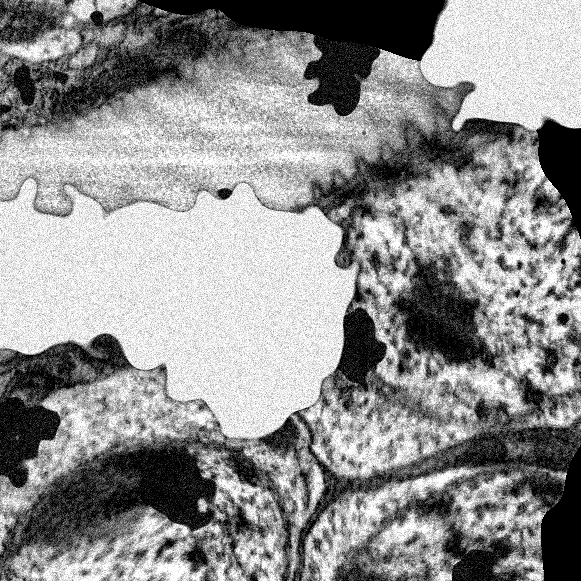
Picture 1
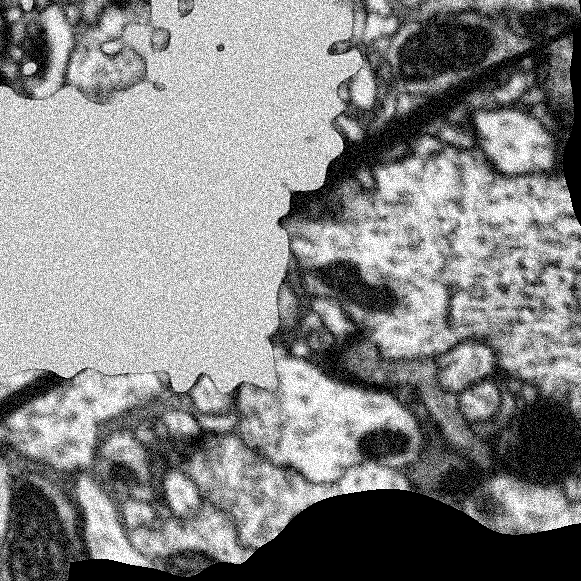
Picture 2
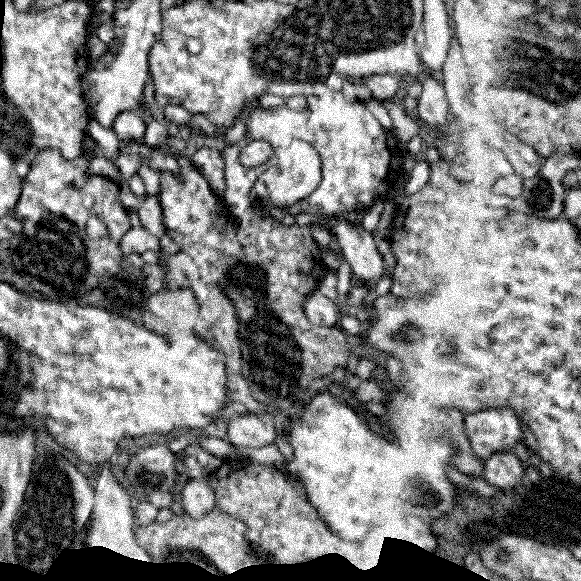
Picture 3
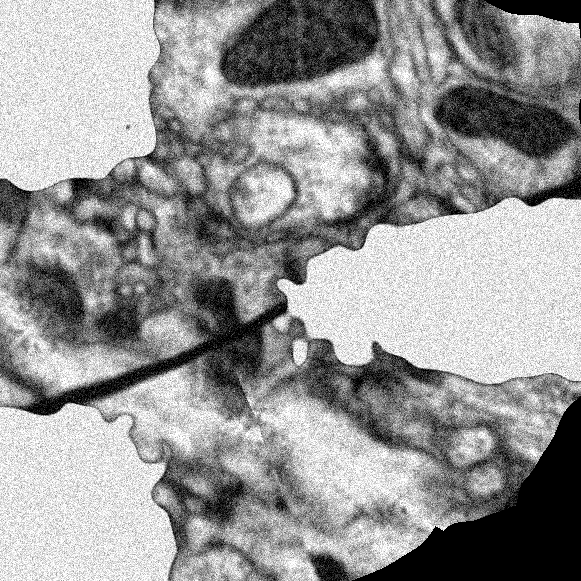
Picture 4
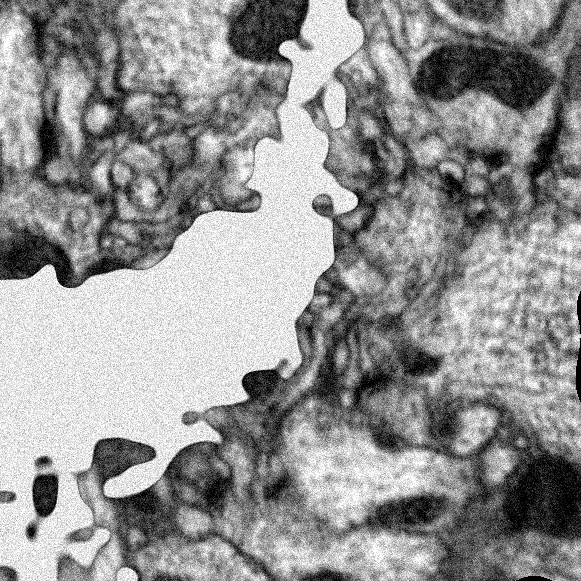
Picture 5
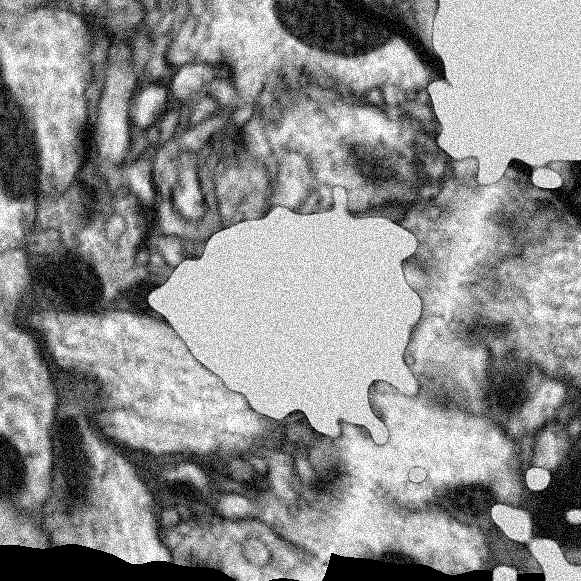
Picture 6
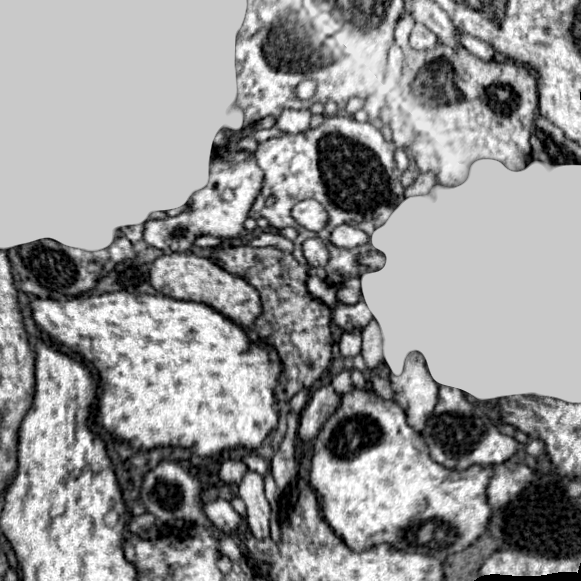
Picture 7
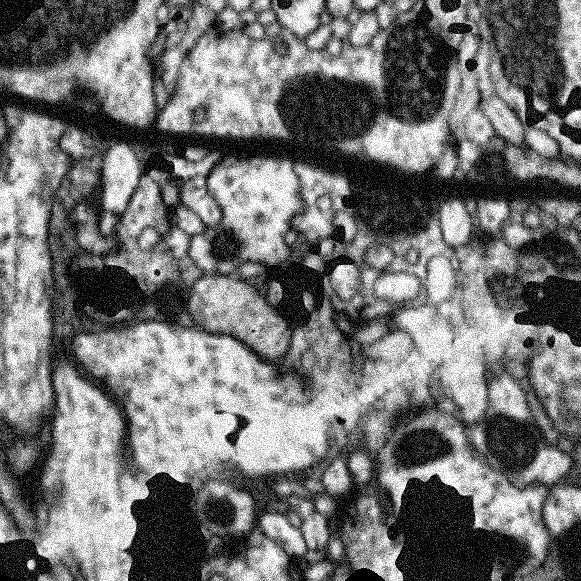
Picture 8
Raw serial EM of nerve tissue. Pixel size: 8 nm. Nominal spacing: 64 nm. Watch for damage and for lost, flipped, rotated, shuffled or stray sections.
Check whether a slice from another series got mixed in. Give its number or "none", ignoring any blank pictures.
1

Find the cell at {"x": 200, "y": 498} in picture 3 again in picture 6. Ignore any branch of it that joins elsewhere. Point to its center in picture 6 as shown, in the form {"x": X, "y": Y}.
{"x": 233, "y": 507}

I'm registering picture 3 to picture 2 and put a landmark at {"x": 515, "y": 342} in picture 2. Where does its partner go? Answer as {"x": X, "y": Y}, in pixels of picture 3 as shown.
{"x": 542, "y": 425}

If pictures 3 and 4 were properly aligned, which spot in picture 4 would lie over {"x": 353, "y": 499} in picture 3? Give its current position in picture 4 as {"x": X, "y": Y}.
{"x": 338, "y": 490}

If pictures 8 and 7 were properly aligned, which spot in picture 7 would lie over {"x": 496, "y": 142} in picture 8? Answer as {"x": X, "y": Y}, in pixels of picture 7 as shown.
{"x": 442, "y": 55}

